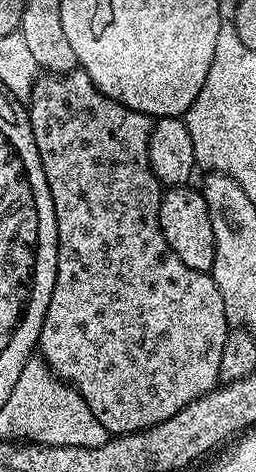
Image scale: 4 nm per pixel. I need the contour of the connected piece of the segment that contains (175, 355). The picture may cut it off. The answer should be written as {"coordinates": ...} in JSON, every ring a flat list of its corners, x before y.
{"coordinates":[[82,70,64,72,62,74,40,75,38,79,36,79,35,85,32,86,32,94,29,103,26,105,26,109,27,116,31,119,31,129,33,130,33,138,37,142,41,166,45,170,45,178,47,179,49,190,51,191,51,197,53,198,53,210,55,211,55,221,57,222,57,238,59,239,55,285,53,286,53,294,49,298,49,306,47,307,47,313,43,319,39,343,37,345,38,351,41,353,41,359,50,366,51,371,54,372,60,380,70,382,73,387,78,390,81,394,81,398,85,398,89,410,93,410,93,418,97,418,97,422,101,422,101,426,105,426,105,430,109,434,126,434,128,432,139,432,142,428,152,428,154,424,160,424,162,420,173,418,173,414,177,414,185,405,195,403,197,398,201,398,207,392,211,392,217,387,220,383,219,367,221,366,221,350,225,346,225,338,229,331,225,318,224,303,221,302,221,295,219,290,217,290,217,286,214,285,213,277,206,272,189,270,189,266,185,266,185,262,181,262,181,258,177,258,177,254,173,254,173,250,169,250,169,246,165,242,165,234,161,234,159,207,161,206,161,198,163,197,164,189,153,174,153,170,149,166,149,158,147,157,147,146,149,144,149,138,151,137,151,125,153,123,152,117,145,115,143,112,133,110,129,106,125,106,121,102,117,102,105,94,101,94,101,90,97,90,93,86,89,74,85,74]]}

